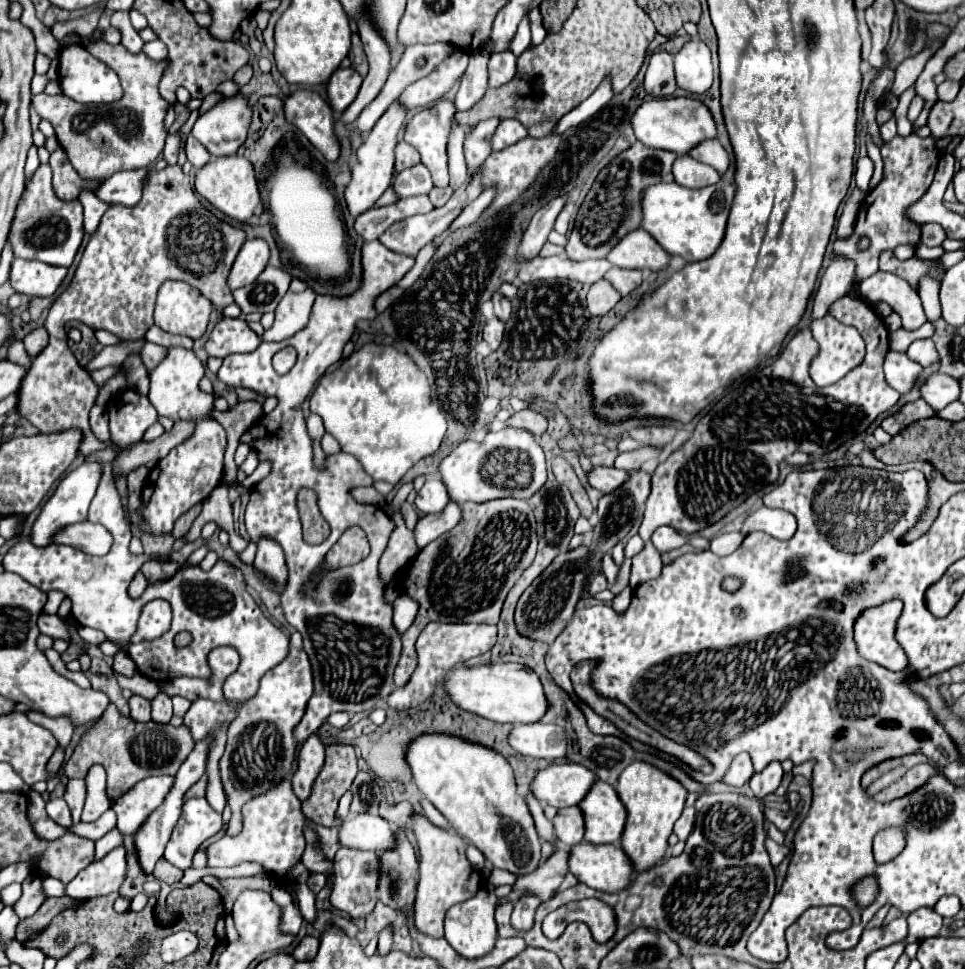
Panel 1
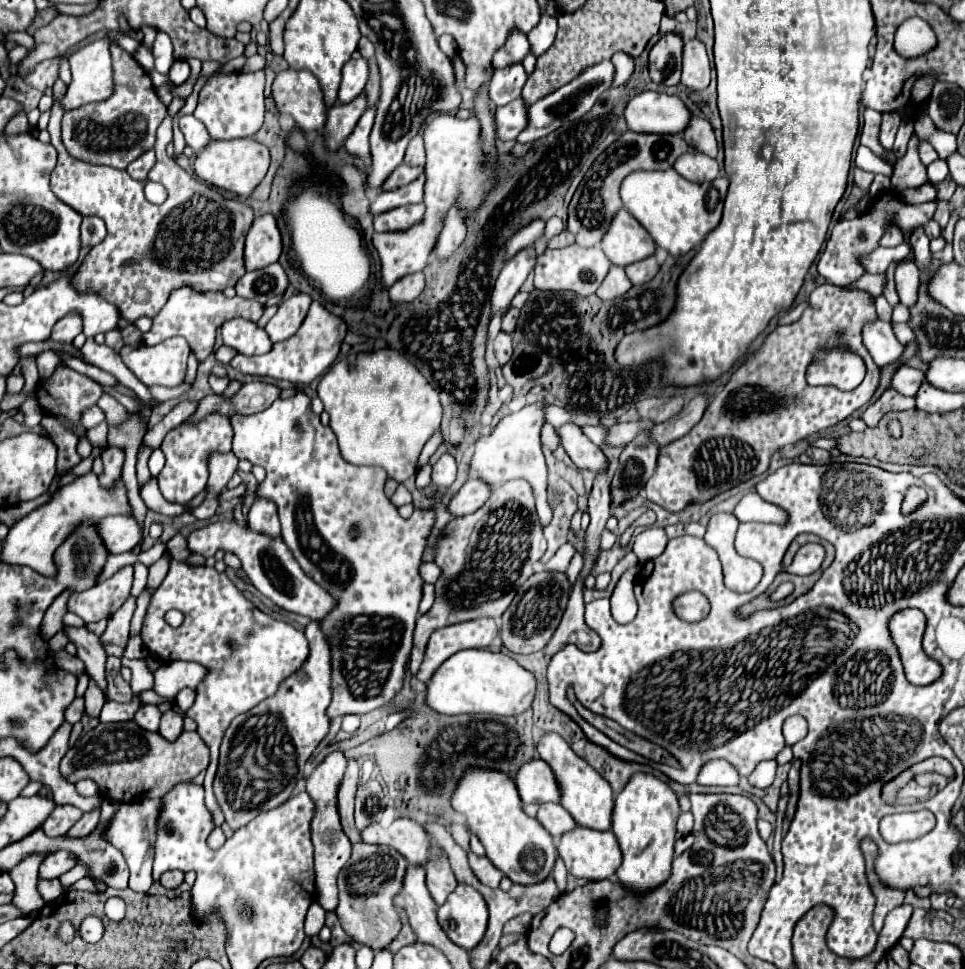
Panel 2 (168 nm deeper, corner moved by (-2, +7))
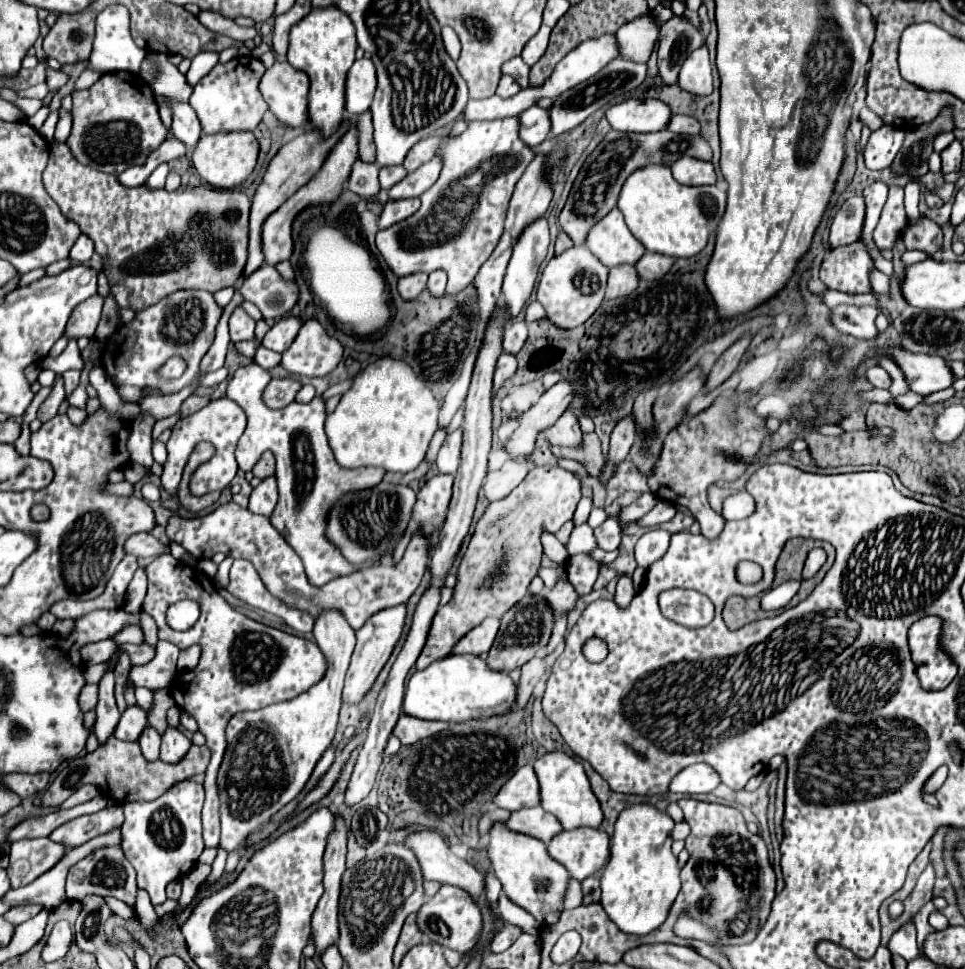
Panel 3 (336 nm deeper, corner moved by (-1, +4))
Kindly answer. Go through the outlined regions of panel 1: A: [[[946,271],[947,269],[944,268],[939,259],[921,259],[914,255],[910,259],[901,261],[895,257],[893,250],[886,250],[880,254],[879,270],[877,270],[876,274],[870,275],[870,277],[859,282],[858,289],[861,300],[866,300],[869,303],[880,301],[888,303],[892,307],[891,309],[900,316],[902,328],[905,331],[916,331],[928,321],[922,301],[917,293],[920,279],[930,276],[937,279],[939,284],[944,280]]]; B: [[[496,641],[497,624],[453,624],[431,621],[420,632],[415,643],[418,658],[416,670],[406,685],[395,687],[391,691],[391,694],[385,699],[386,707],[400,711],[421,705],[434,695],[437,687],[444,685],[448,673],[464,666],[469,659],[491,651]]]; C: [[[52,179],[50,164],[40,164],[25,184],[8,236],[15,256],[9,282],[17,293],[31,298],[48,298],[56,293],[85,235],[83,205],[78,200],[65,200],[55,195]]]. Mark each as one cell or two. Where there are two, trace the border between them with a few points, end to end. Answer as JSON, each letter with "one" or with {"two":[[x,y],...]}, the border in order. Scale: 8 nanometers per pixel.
{"A":{"two":[[879,270],[886,270],[901,277],[916,290]]},"B":"one","C":{"two":[[15,258],[37,259],[49,264],[67,267]]}}

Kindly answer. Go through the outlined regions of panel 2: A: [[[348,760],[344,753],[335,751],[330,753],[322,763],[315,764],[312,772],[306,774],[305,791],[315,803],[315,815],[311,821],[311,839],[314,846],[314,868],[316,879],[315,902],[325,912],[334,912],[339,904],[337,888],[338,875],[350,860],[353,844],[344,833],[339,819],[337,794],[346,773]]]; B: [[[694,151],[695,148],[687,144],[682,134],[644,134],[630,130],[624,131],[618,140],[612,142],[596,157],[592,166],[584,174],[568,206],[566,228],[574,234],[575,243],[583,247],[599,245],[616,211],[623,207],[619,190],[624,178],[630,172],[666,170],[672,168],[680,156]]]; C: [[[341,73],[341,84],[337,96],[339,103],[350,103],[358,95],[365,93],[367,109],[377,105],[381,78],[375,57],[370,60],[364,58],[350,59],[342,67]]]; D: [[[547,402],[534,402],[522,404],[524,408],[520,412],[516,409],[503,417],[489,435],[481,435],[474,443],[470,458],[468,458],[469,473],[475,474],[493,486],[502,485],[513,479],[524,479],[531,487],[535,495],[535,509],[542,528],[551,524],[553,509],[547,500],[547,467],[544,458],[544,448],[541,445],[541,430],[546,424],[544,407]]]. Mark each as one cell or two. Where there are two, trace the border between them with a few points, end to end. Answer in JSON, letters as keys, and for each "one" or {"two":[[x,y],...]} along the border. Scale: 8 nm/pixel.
{"A":"one","B":"one","C":{"two":[[369,60],[368,65],[370,68],[364,92]]},"D":"one"}

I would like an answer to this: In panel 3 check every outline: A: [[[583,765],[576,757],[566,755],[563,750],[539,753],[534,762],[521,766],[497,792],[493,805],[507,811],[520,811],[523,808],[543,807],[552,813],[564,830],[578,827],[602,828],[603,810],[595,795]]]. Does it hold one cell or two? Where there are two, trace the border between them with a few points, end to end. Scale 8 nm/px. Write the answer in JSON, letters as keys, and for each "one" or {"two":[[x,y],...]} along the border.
{"A":{"two":[[532,763],[539,784],[540,806]]}}

